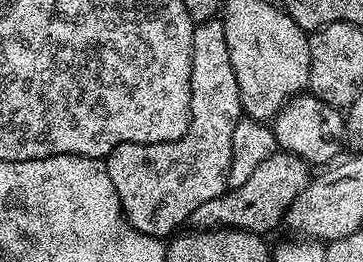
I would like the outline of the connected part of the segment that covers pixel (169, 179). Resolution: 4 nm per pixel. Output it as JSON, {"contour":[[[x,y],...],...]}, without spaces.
{"contour":[[[218,19],[199,21],[192,35],[190,126],[186,134],[178,141],[155,145],[124,143],[105,158],[108,175],[112,175],[112,187],[116,187],[116,195],[120,195],[122,212],[136,231],[159,239],[169,238],[189,222],[196,207],[226,192],[232,131],[236,131],[241,116],[242,96],[232,71],[232,59],[228,59],[228,39],[224,39],[222,22]]]}

